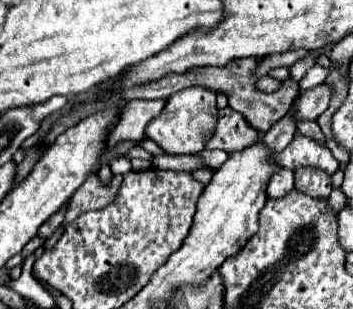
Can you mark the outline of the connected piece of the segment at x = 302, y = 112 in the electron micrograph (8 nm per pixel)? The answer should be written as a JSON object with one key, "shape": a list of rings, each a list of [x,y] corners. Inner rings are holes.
{"shape":[[[327,83],[305,91],[297,103],[295,119],[317,119],[329,107],[331,97],[333,97],[333,89]]]}

